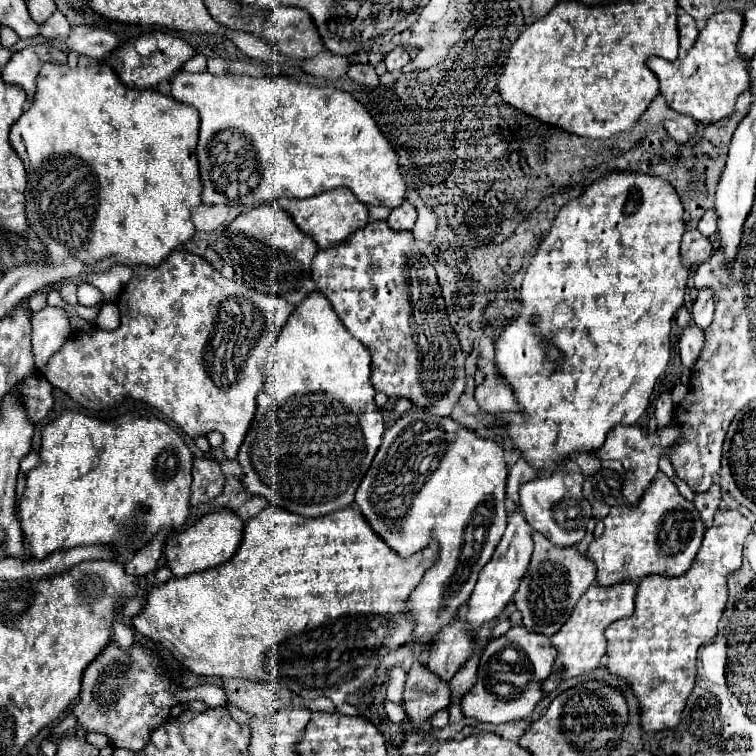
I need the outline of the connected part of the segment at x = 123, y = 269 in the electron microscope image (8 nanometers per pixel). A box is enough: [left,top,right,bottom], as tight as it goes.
[83,264,133,302]

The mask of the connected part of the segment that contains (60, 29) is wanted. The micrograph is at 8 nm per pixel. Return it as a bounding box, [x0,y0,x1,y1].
[41,12,71,40]

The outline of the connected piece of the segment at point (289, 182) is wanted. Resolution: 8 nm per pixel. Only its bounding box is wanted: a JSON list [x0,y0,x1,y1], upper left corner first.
[171,70,405,208]

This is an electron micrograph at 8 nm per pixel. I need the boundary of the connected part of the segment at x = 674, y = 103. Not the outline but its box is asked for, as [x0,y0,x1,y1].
[647,10,749,122]

